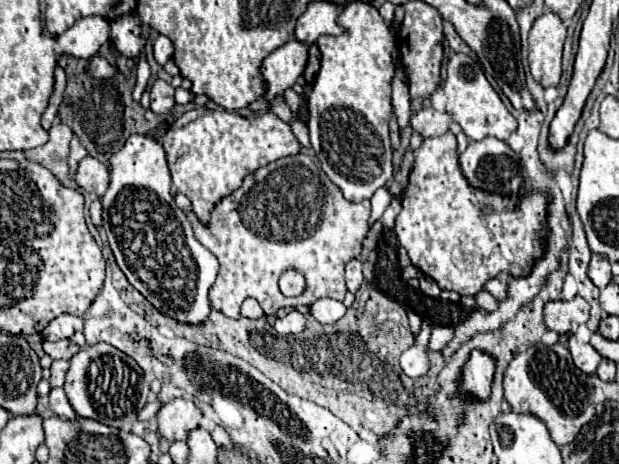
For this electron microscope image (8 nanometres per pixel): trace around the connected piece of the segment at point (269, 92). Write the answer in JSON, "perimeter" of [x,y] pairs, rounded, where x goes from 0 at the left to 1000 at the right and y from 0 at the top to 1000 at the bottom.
{"perimeter":[[[470,84],[457,101],[444,106],[422,136],[425,170],[425,218],[438,218],[444,205],[454,205],[460,192],[473,188],[477,175],[489,162],[496,140],[496,97]]]}

